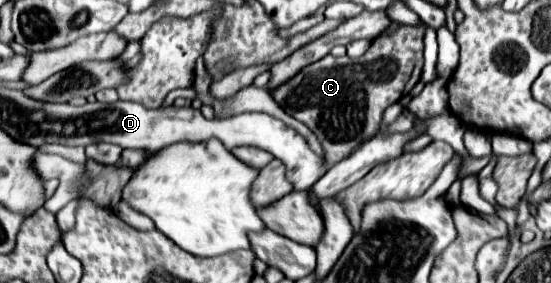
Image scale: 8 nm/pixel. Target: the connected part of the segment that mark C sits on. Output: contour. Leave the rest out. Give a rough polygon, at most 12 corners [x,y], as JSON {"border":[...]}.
{"border":[[423,28],[327,54],[271,94],[333,166],[421,78]]}

